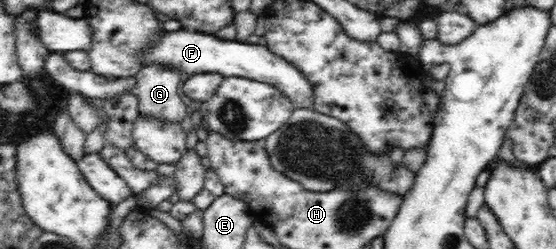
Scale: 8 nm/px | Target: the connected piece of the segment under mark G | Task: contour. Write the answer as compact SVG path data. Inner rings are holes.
M151 64L139 69L134 79L133 92L139 99L139 113L169 119L171 124L182 122L187 116L181 101L180 72L168 66Z

